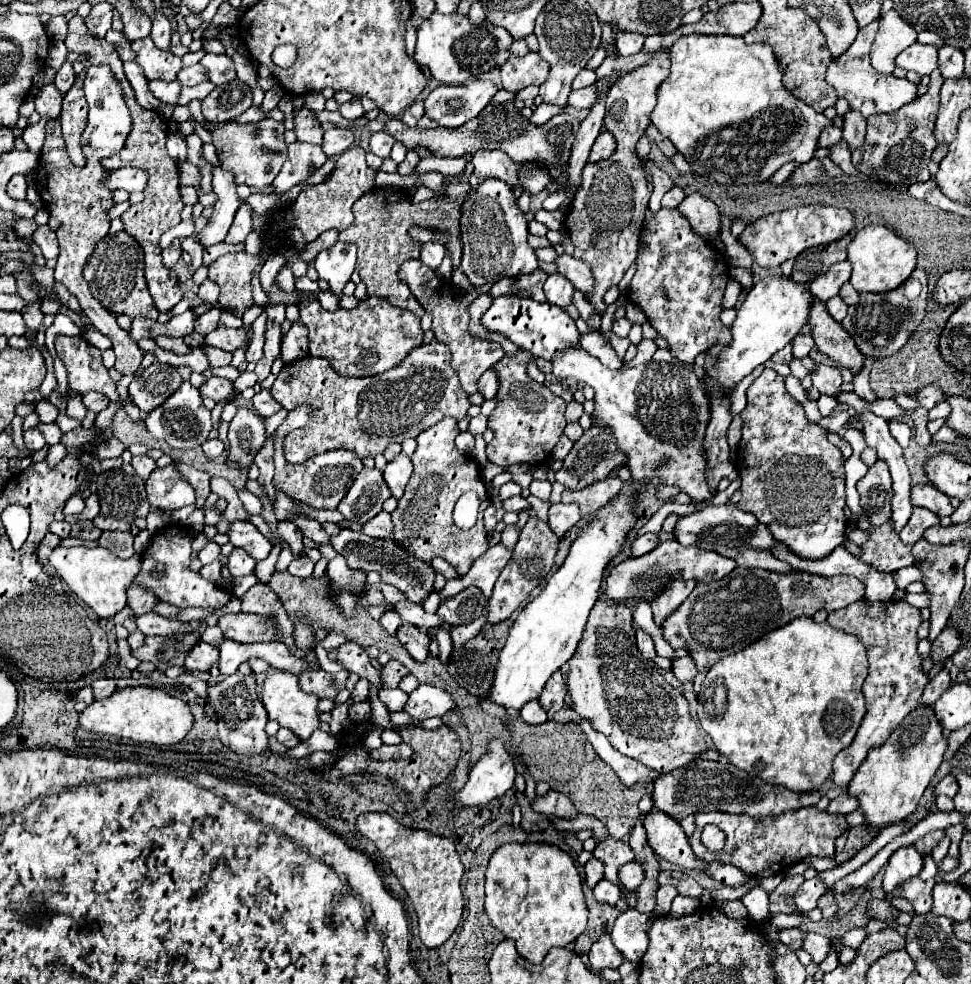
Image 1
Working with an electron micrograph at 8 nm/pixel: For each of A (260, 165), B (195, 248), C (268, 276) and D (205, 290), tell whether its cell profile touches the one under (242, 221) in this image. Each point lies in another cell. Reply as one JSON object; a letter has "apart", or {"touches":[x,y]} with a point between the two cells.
{"A":"apart","B":"apart","C":"apart","D":"apart"}

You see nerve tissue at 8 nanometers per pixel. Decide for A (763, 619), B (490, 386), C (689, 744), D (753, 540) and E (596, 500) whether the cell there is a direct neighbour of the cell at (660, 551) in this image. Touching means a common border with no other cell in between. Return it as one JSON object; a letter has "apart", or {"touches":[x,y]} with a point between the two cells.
{"A":{"touches":[717,580]},"B":"apart","C":{"touches":[617,602]},"D":{"touches":[704,548]},"E":"apart"}

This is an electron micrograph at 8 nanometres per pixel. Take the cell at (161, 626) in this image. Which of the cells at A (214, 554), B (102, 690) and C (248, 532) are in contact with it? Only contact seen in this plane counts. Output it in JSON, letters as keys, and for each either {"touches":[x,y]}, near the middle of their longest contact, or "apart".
{"A":"apart","B":"apart","C":"apart"}

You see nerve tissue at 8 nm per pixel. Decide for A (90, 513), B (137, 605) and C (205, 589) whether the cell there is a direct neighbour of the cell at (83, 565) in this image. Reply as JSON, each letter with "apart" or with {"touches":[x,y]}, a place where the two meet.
{"A":"apart","B":{"touches":[125,594]},"C":{"touches":[139,568]}}

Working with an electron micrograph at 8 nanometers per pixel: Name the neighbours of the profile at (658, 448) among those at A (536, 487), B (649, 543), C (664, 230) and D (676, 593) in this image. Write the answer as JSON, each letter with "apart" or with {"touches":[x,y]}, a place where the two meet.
{"A":"apart","B":"apart","C":{"touches":[679,358]},"D":"apart"}

